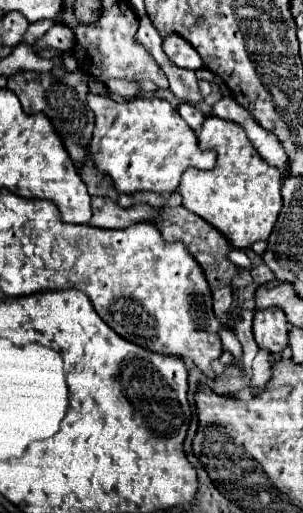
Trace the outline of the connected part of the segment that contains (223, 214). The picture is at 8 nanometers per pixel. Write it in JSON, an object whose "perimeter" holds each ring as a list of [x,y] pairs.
{"perimeter":[[[208,116],[204,120],[198,132],[198,144],[200,148],[216,150],[218,160],[210,172],[188,168],[182,174],[178,186],[182,206],[220,230],[220,234],[224,234],[236,250],[246,250],[258,240],[268,240],[282,208],[280,172],[260,158],[242,126],[218,116]]]}

